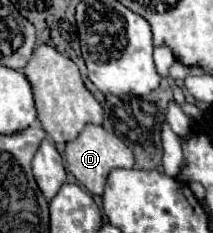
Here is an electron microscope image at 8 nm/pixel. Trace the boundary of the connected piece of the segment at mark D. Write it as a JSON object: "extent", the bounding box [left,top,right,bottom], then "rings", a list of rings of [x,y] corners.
{"extent":[65,125,133,195],"rings":[[[87,125],[77,139],[69,141],[65,147],[65,159],[69,165],[69,171],[75,175],[75,179],[93,195],[101,195],[107,175],[115,167],[133,167],[133,153],[131,149],[115,135],[103,129],[101,125]]]}

